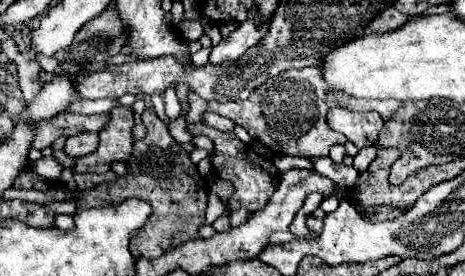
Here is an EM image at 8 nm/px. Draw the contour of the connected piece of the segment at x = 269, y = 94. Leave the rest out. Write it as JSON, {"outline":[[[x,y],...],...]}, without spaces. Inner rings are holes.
{"outline":[[[303,68],[303,70],[285,70],[279,76],[261,84],[245,102],[209,102],[207,110],[217,112],[225,118],[231,118],[235,124],[243,126],[253,140],[267,146],[273,154],[287,156],[329,156],[329,148],[333,144],[344,145],[346,137],[332,130],[325,122],[325,116],[331,108],[347,108],[353,112],[375,110],[385,120],[389,120],[399,106],[397,100],[351,100],[349,96],[329,96],[327,84],[323,84],[323,76],[319,68]],[[331,136],[331,142],[327,142]]]}

